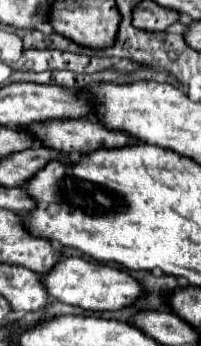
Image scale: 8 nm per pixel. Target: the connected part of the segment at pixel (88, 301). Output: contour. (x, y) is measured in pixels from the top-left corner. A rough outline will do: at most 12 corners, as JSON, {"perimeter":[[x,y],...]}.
{"perimeter":[[61,258],[41,282],[89,312],[119,310],[143,292],[127,272]]}

